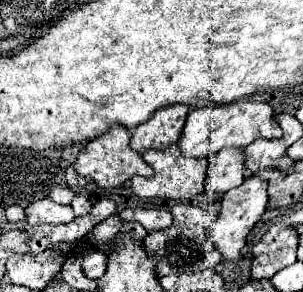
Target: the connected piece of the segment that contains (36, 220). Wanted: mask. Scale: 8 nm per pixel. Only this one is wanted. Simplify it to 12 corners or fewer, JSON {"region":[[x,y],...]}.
{"region":[[50,198],[36,200],[26,208],[26,222],[68,224],[72,206]]}

